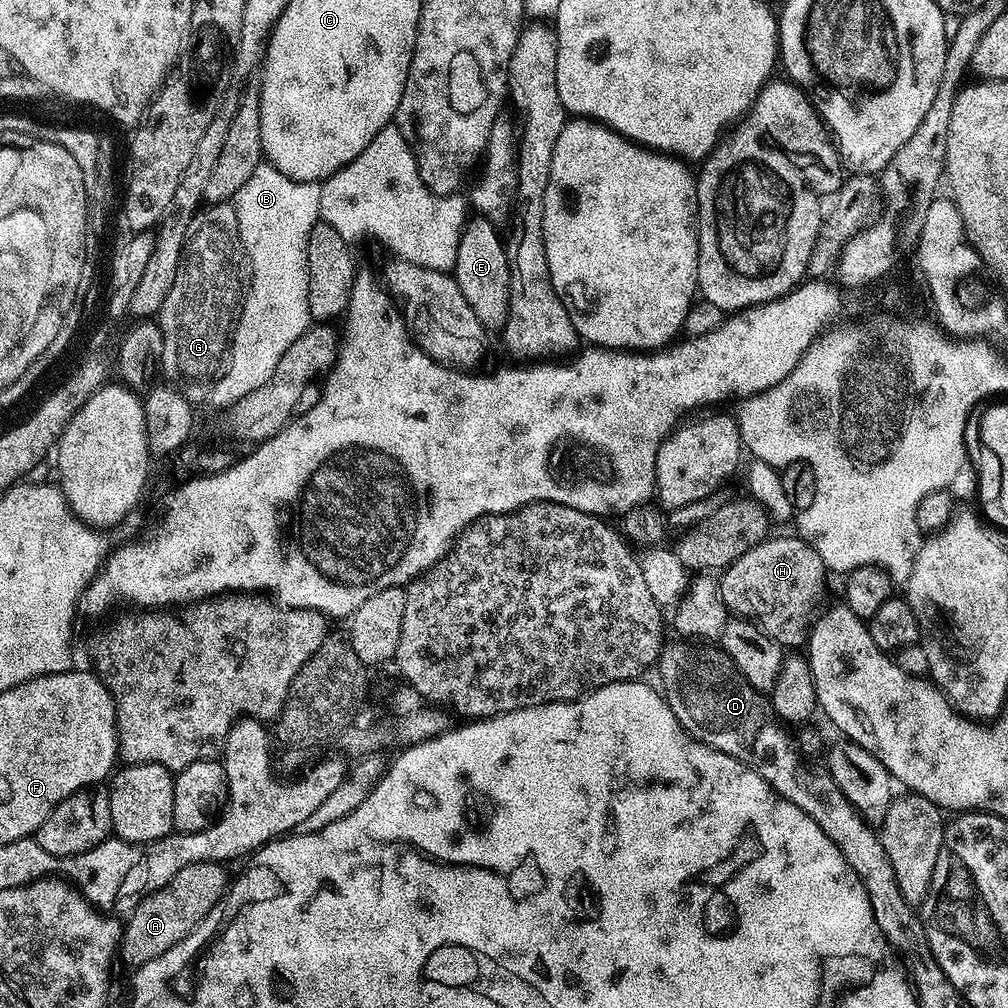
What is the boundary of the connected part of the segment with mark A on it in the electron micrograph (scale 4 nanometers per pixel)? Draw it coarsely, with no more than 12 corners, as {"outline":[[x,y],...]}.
{"outline":[[215,860],[182,866],[127,913],[139,966],[181,944],[230,887]]}

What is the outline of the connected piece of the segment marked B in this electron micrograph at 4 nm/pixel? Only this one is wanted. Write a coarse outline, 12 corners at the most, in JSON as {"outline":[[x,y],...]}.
{"outline":[[262,162],[234,197],[252,272],[230,368],[253,385],[310,327],[320,184]]}

